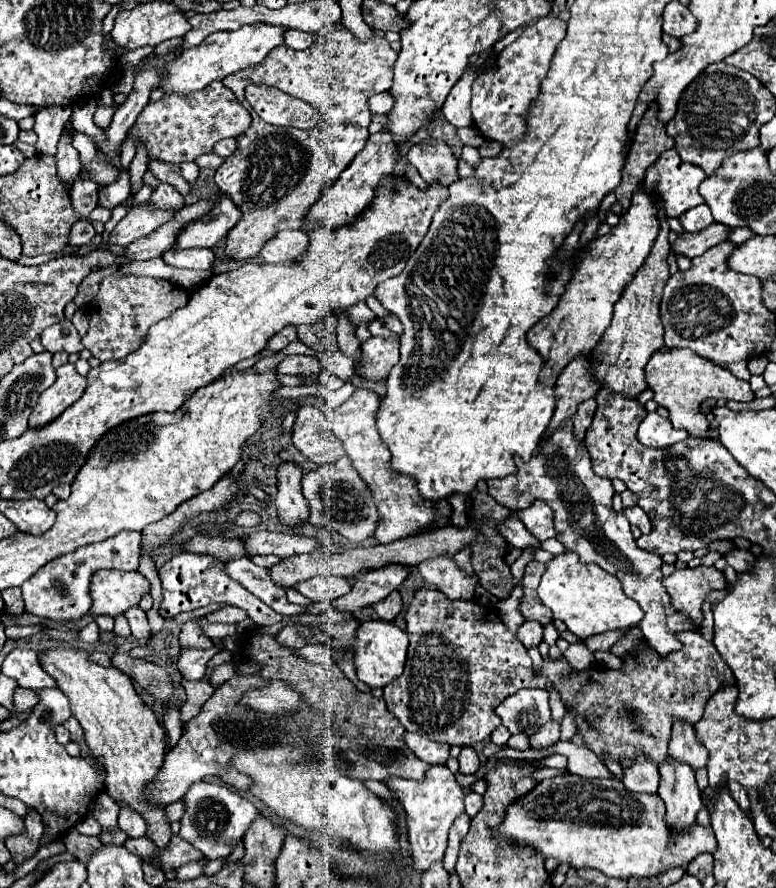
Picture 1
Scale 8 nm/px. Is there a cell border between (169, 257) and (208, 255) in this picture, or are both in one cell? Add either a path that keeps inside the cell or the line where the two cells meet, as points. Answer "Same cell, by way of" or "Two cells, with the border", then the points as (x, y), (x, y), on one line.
Same cell, by way of (178, 261)

